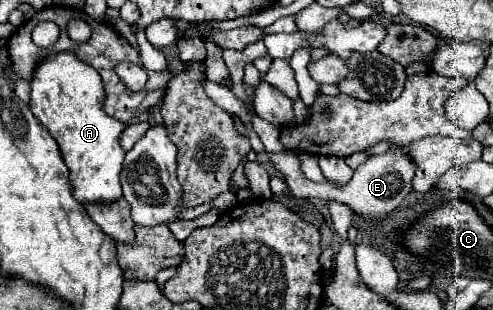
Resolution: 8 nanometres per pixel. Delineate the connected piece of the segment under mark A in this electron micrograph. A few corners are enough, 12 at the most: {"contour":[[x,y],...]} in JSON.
{"contour":[[75,53],[33,71],[33,115],[77,201],[119,201],[125,123]]}

